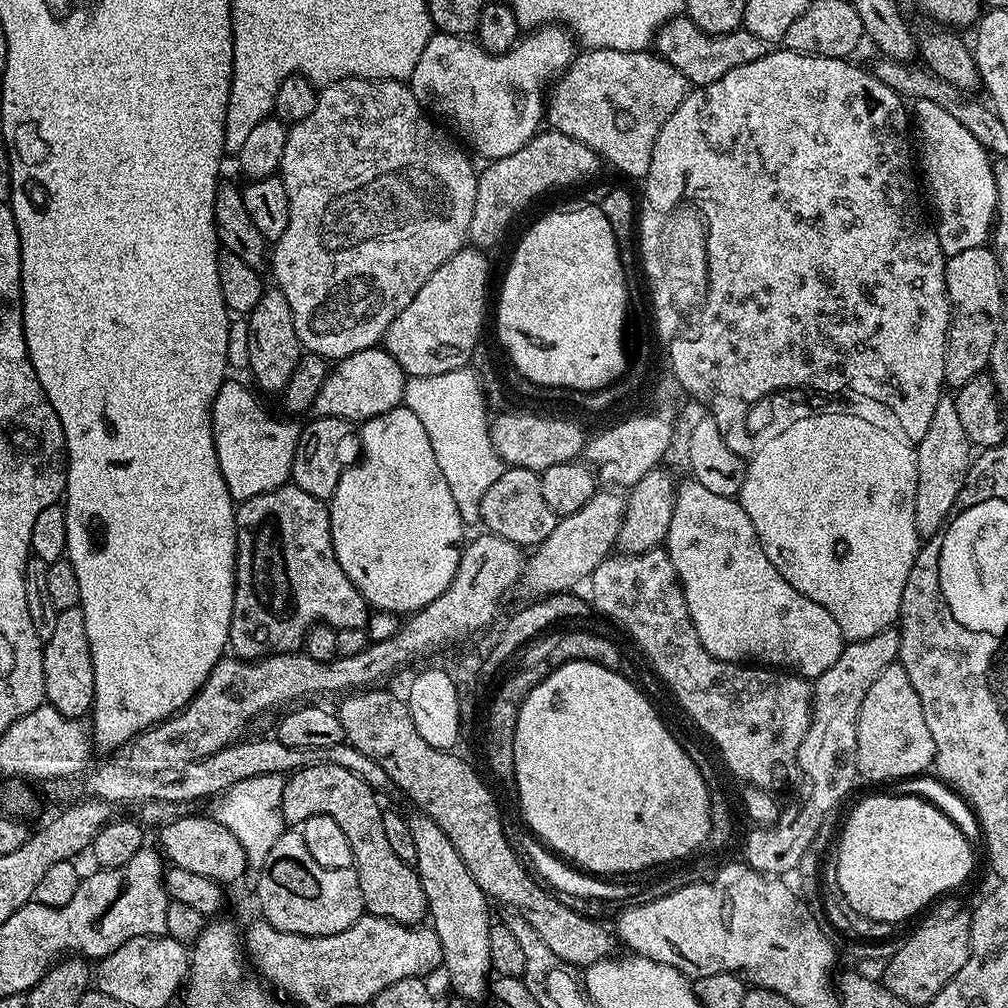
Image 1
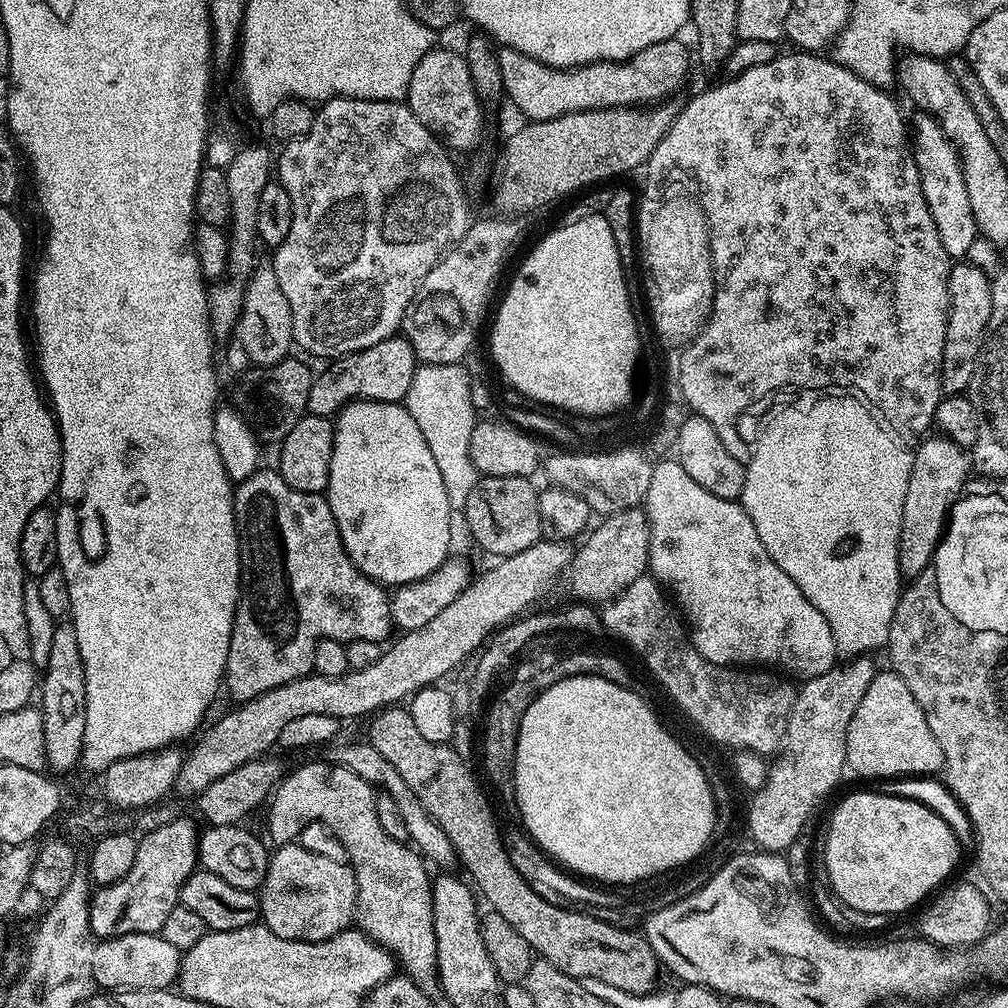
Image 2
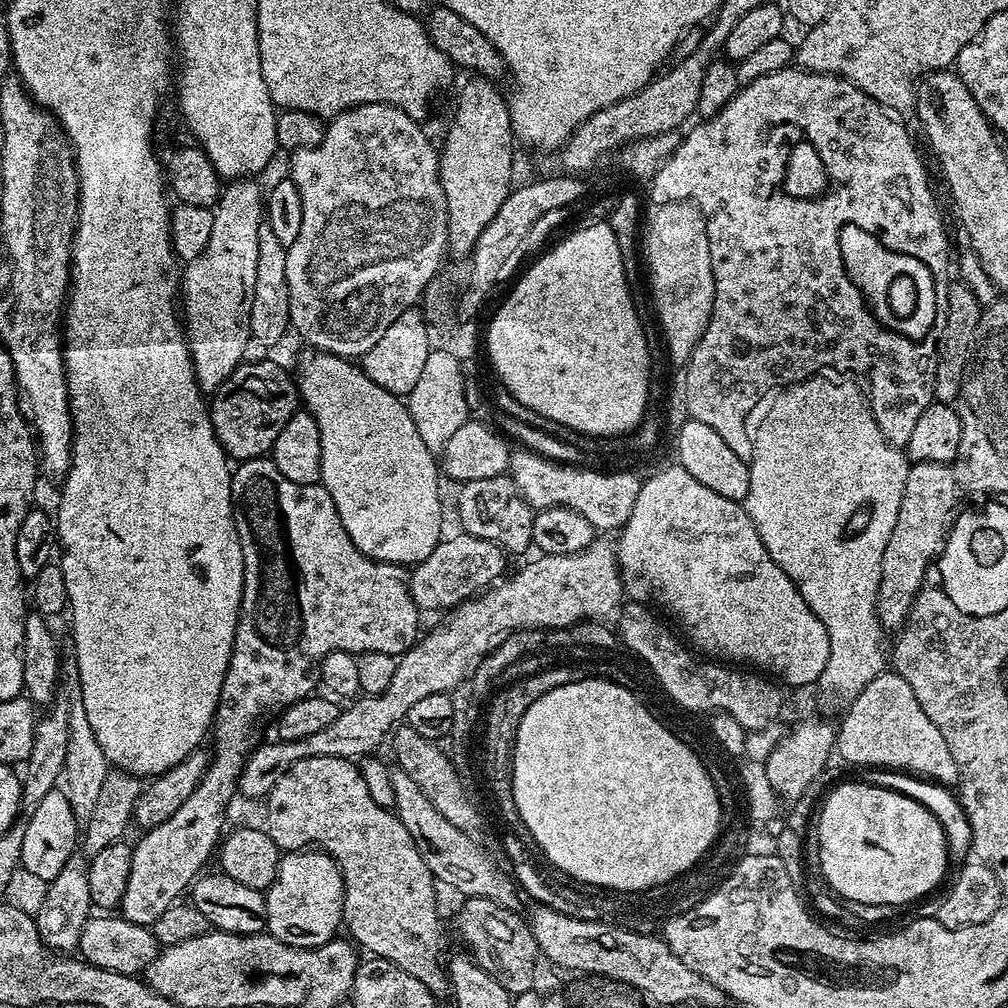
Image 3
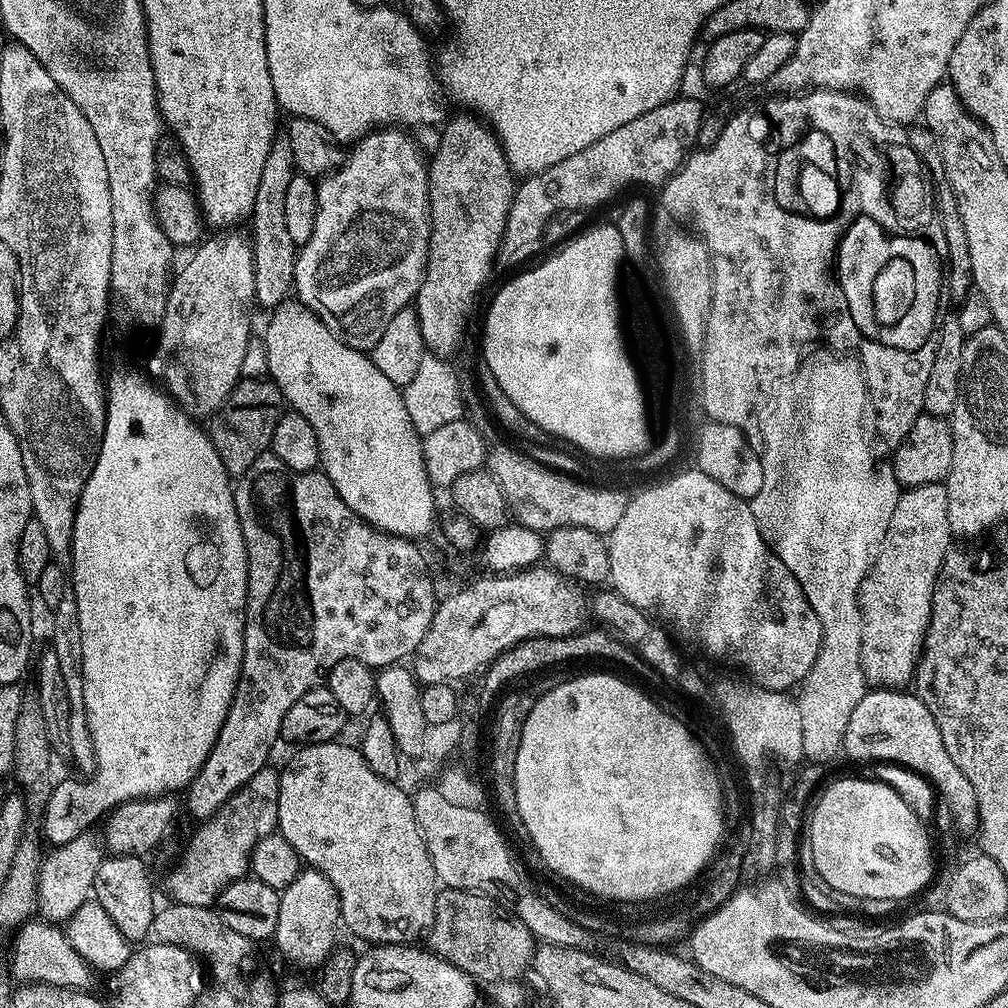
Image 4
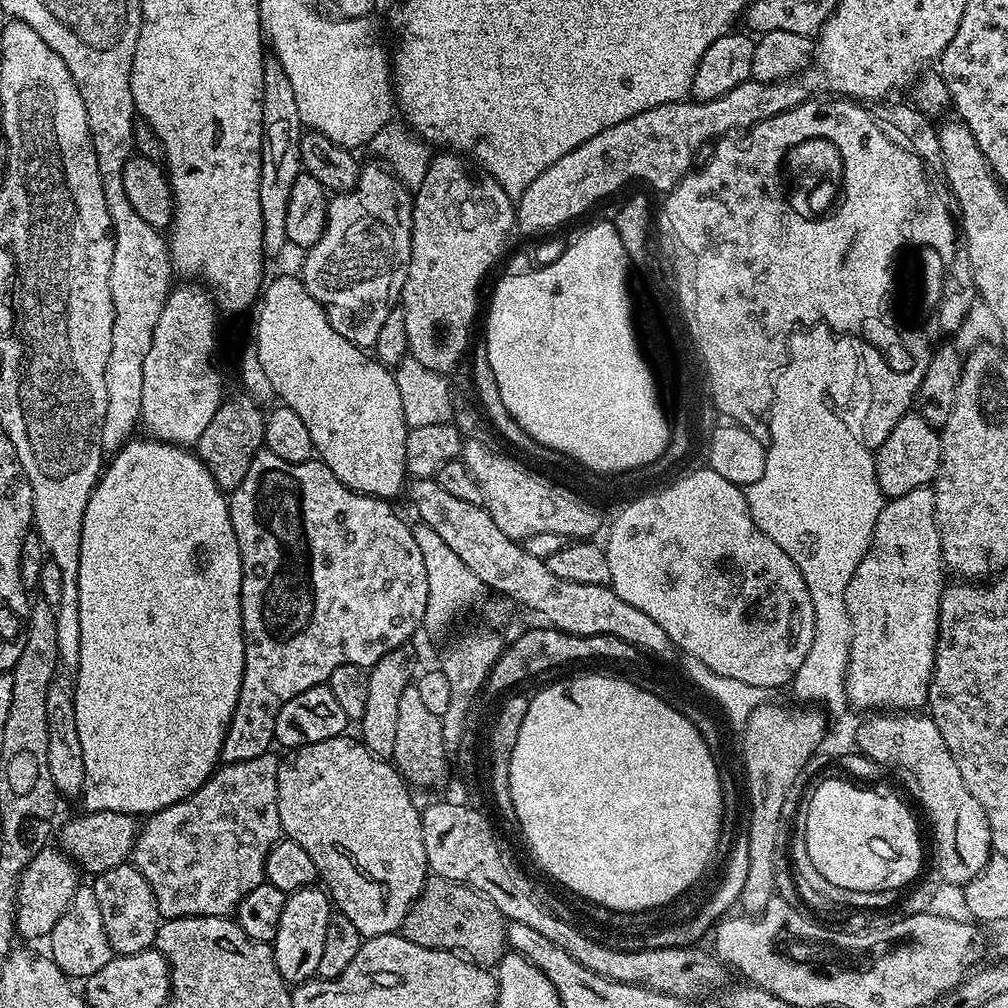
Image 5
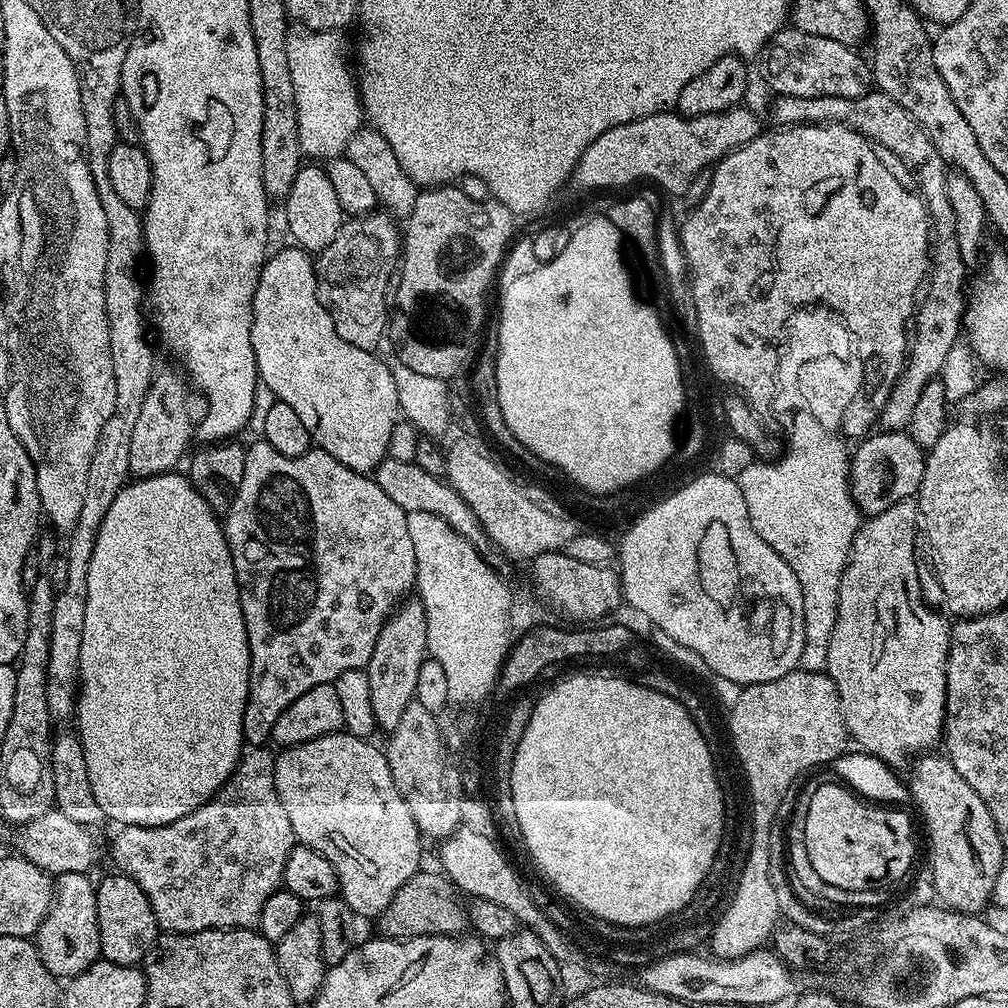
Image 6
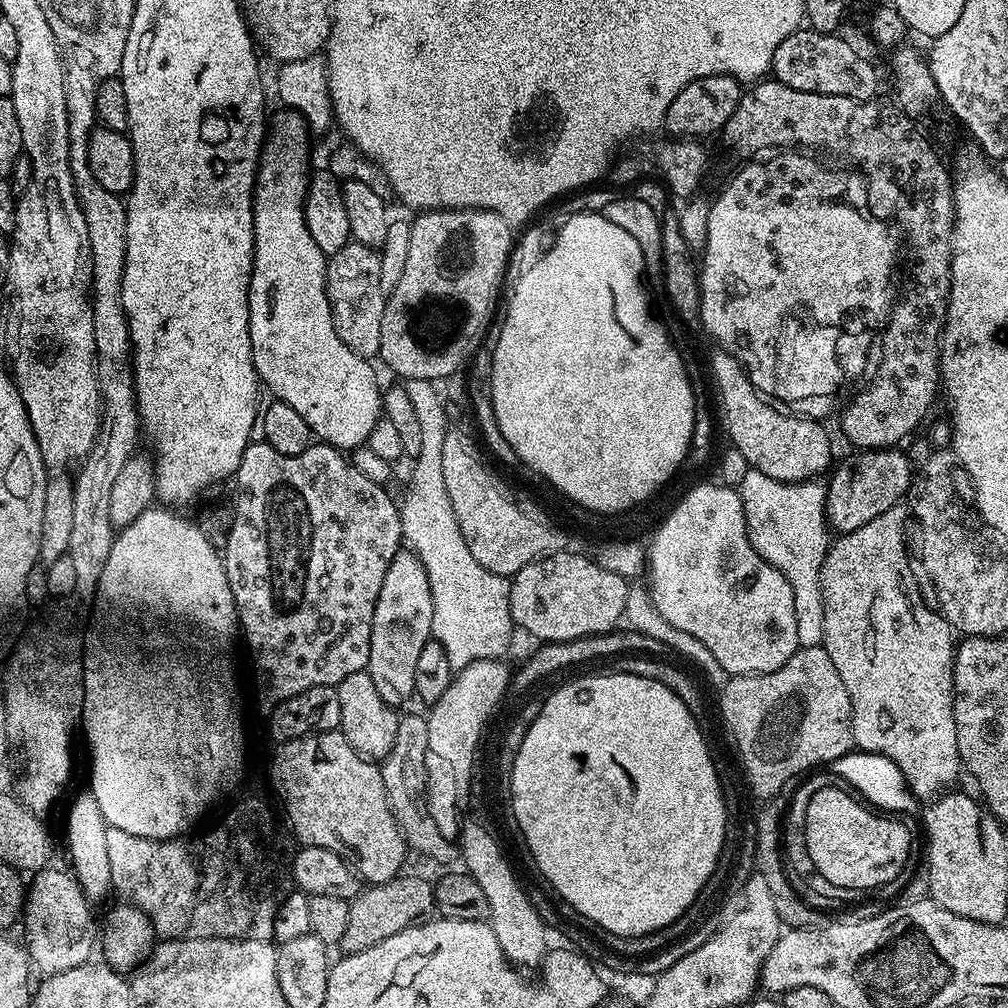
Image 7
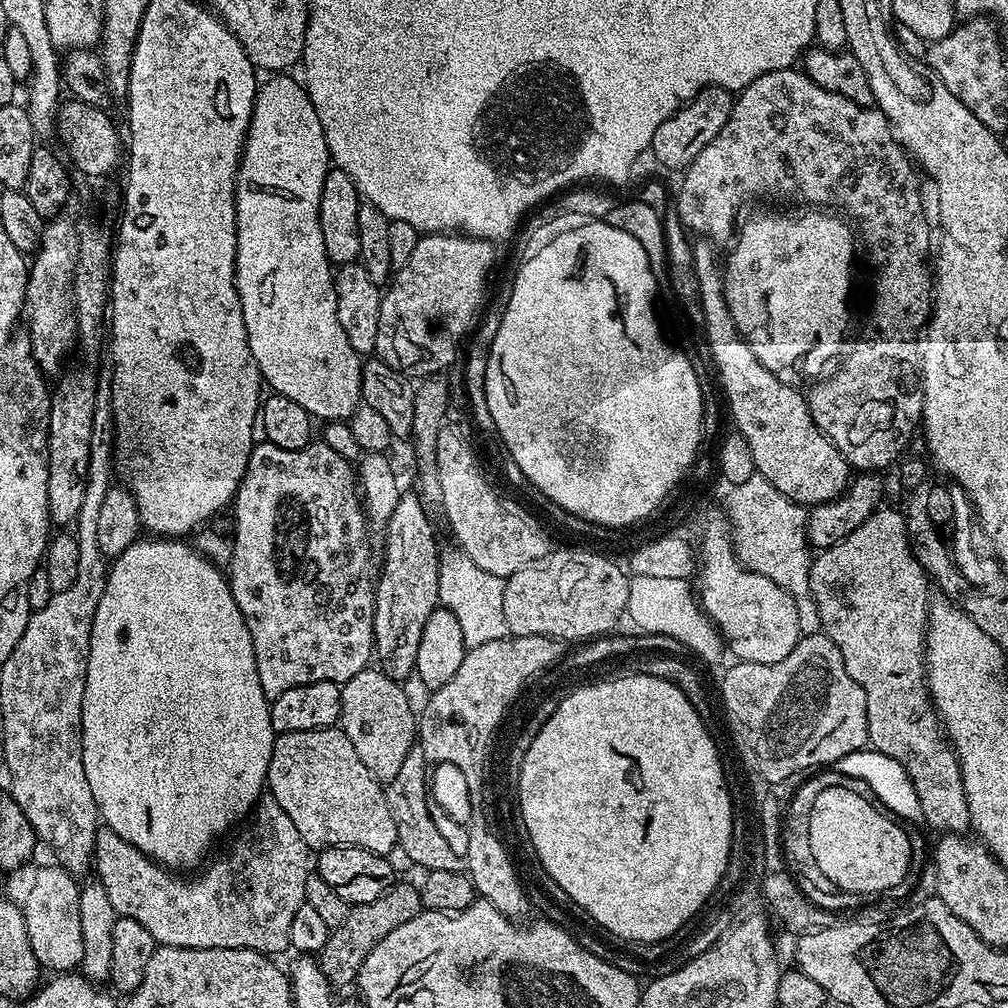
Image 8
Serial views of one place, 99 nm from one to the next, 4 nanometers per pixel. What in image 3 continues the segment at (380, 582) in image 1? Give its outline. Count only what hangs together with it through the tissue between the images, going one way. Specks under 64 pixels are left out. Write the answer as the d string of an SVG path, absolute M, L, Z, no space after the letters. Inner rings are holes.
M304 350L300 361L294 367L294 379L296 391L299 392L303 407L312 415L314 422L318 422L318 430L322 438L322 466L320 467L319 483L334 498L334 506L338 510L338 518L342 518L342 526L346 534L350 534L350 542L362 550L371 560L381 560L384 564L399 564L401 566L415 566L420 564L434 550L440 542L439 523L442 510L438 500L438 460L428 449L426 442L422 442L422 434L418 434L418 426L414 426L414 418L410 418L408 405L401 397L391 393L390 390L378 386L377 382L371 380L364 372L359 363L343 356L332 356L329 352L319 350Z

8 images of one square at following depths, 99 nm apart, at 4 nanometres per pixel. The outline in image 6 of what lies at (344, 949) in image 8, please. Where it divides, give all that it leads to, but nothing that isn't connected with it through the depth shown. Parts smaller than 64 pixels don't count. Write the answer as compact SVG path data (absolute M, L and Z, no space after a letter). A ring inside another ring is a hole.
M416 872L405 882L402 890L390 898L378 917L381 937L412 940L415 936L455 936L469 927L466 904L461 893L447 876L436 872Z

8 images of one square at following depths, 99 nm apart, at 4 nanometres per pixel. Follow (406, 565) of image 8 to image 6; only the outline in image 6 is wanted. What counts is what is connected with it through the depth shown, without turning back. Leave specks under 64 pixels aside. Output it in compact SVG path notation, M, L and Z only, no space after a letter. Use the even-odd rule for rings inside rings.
M418 598L405 599L382 626L366 669L370 678L370 706L374 706L376 727L381 733L391 734L406 706L416 699L418 670L422 670L427 650L426 614L422 602Z

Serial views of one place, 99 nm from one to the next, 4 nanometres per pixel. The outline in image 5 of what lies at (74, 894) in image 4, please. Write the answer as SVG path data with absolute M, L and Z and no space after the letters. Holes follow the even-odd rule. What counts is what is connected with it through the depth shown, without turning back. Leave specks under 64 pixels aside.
M49 846L41 850L26 866L18 886L18 902L16 903L16 930L21 937L28 940L43 941L54 930L58 918L70 906L77 888L81 887L81 869L71 856L65 854L59 847Z

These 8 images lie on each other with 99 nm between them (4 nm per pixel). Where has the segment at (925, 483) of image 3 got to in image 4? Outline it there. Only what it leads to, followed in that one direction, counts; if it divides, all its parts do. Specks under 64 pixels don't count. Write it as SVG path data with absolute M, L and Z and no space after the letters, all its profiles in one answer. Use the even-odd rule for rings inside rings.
M943 483L938 484L919 484L913 488L901 491L898 498L898 506L894 506L894 514L890 517L890 526L886 526L886 538L882 538L882 546L874 566L866 574L862 586L858 590L858 606L862 614L862 670L864 671L865 681L869 685L879 686L882 688L903 689L905 686L913 683L916 675L916 662L920 659L920 650L924 646L924 634L928 629L928 619L932 613L932 595L936 579L940 573L940 568L944 565L944 555L950 550L948 539L953 539L954 533L950 522L948 521L948 499Z

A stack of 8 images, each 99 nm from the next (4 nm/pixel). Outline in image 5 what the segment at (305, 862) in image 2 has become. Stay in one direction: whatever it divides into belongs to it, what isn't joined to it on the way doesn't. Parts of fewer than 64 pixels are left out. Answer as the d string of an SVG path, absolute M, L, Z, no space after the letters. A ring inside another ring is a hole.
M320 886L299 888L285 899L282 919L278 921L278 934L271 941L274 962L285 984L305 984L316 976L318 962L322 959L322 946L326 943L326 926L330 926L333 914L334 905L327 891Z

